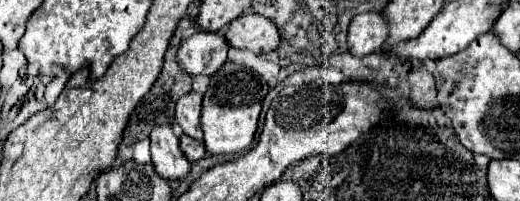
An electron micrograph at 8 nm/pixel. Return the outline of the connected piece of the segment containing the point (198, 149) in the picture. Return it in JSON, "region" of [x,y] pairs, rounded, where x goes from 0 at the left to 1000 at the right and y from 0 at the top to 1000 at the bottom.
{"region":[[[346,672],[346,741],[354,751],[354,771],[365,791],[365,801],[385,801],[392,781],[392,721],[385,701],[373,701],[369,682],[362,672]]]}

